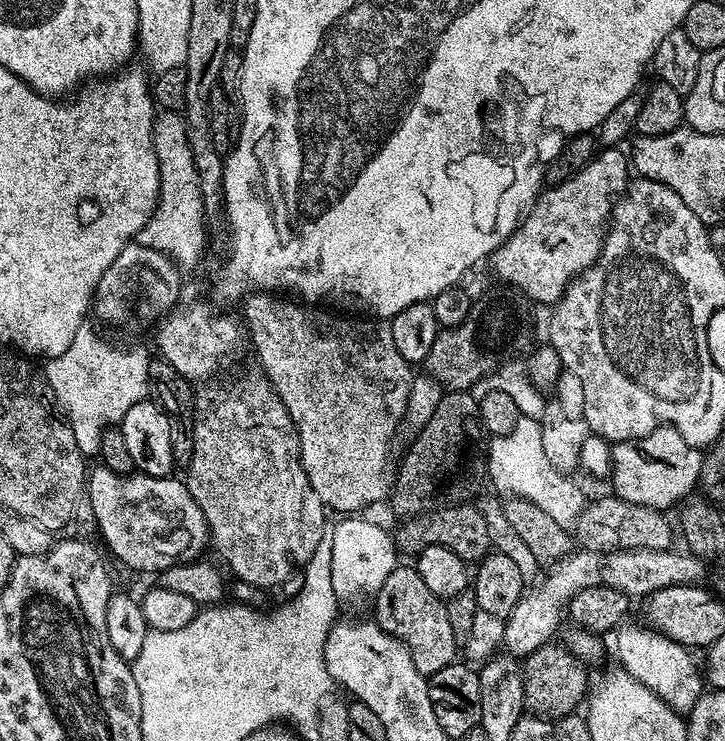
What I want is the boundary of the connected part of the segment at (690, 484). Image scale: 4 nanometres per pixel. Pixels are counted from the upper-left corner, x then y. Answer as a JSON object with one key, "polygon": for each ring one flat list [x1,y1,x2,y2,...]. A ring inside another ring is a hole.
{"polygon":[[667,426,655,428,637,440,612,444,611,491,619,500,634,502,634,506,675,509,697,487,703,461,701,449,692,448,678,430]]}

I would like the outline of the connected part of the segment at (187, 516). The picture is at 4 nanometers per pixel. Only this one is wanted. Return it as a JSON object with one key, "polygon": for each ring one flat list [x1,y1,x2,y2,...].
{"polygon":[[103,466,89,471,86,476,86,502,92,511,94,528,100,531,104,539,103,547,113,552,122,563,136,572,159,574,172,564,185,564,201,559,205,555,204,547,210,544,208,523,198,510,198,504,190,494,183,479,176,480,175,475,146,476,143,474,125,474,115,472]]}

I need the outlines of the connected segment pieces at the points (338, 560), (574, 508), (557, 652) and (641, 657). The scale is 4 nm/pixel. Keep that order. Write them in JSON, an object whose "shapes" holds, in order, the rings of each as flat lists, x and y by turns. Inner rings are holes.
{"shapes":[[[344,518,340,525,333,527,333,545,330,553,330,578,334,582,334,594,337,601,360,600,363,596,371,597,390,578,398,566,398,549,391,531,387,532,380,524,367,524,364,518]],[[520,416,514,422,514,430,510,434,492,436,486,448,486,465,492,484,500,492,508,492,509,497,526,498,526,502,534,502,558,526,575,529,578,518,584,513,586,499,584,492,572,481,571,475,554,470,553,464,546,459,542,447,542,430,540,421,529,416]],[[549,642,544,644,538,650,534,650,529,656,523,657,522,667,524,669,524,707,531,715,539,716,541,720,555,722,563,716,573,715,579,709,576,707,580,703,580,707,585,703,586,693,590,688,587,672,589,669,574,654,568,652,563,643]],[[628,622,615,633,619,667,638,678,638,682,642,682,642,686,646,686,662,702,666,702,666,706,670,706,675,712,686,714,706,690,701,665,696,665,696,660,692,657,695,655,683,644,666,638,650,626,643,627,639,628]]]}

